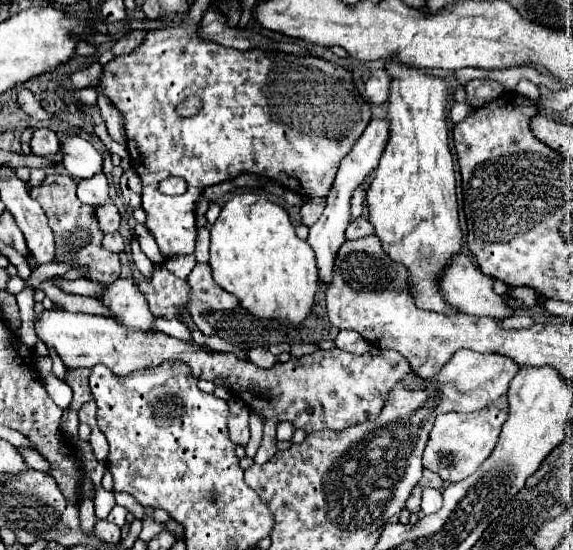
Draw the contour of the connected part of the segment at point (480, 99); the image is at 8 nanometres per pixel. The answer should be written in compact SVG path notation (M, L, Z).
M474 79L474 81L466 83L464 89L466 89L466 103L472 109L478 109L478 107L494 101L504 93L504 87L492 79Z

